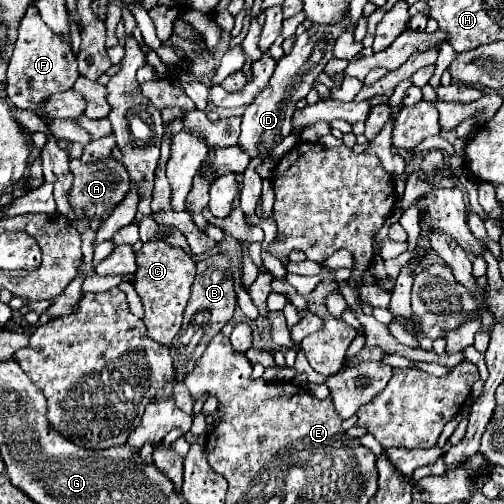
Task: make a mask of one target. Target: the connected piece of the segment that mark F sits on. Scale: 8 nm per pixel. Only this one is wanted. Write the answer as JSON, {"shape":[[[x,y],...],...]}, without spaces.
{"shape":[[[29,7],[21,27],[19,27],[19,37],[15,41],[15,49],[9,61],[7,69],[7,97],[9,101],[19,107],[33,111],[37,117],[45,119],[43,103],[47,101],[49,95],[69,91],[79,77],[77,71],[77,61],[71,53],[71,47],[61,41],[59,35],[55,35],[43,21],[41,15],[37,13],[35,7]]]}

